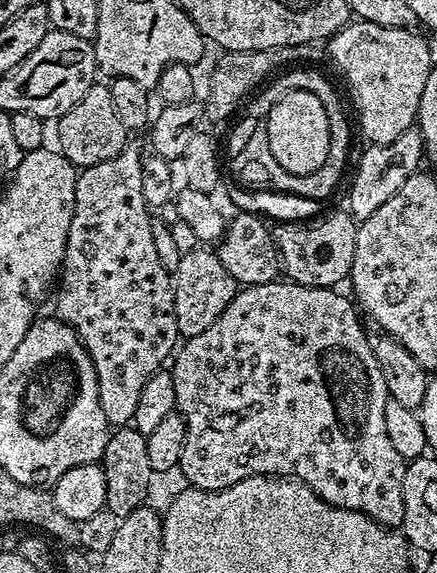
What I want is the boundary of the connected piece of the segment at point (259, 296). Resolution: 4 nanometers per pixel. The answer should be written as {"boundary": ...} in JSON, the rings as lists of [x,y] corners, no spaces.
{"boundary":[[[281,279],[271,280],[268,284],[252,284],[235,291],[224,314],[220,314],[220,318],[216,318],[216,322],[212,322],[208,330],[200,330],[200,334],[183,339],[173,357],[176,408],[186,422],[184,450],[178,459],[178,468],[186,475],[185,483],[193,489],[203,488],[215,492],[249,476],[284,476],[307,484],[320,500],[332,506],[347,508],[372,518],[376,524],[397,529],[404,518],[404,474],[407,461],[402,460],[400,454],[396,454],[396,449],[388,439],[388,430],[384,430],[384,406],[388,399],[384,374],[380,374],[380,366],[376,366],[376,358],[370,345],[371,337],[366,336],[361,322],[358,321],[359,309],[349,295],[341,296],[334,288],[282,283]]]}

